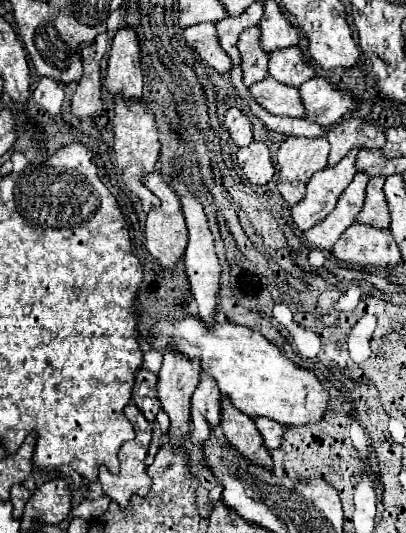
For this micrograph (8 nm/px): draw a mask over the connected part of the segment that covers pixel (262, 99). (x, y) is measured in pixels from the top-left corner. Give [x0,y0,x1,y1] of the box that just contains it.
[250,76,306,118]

